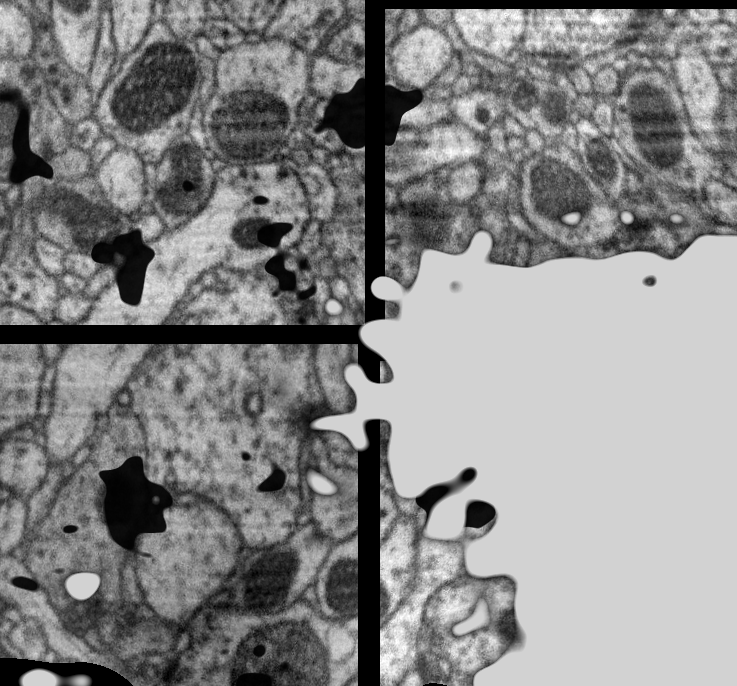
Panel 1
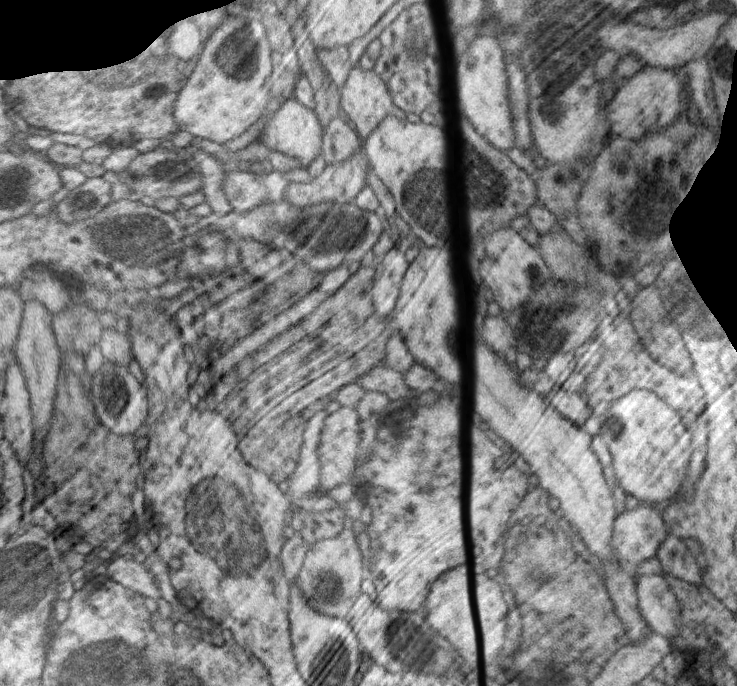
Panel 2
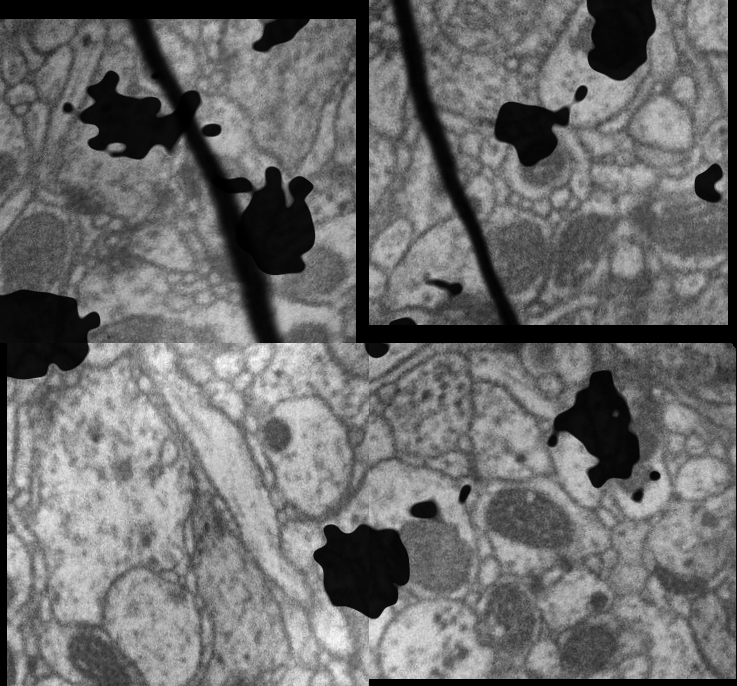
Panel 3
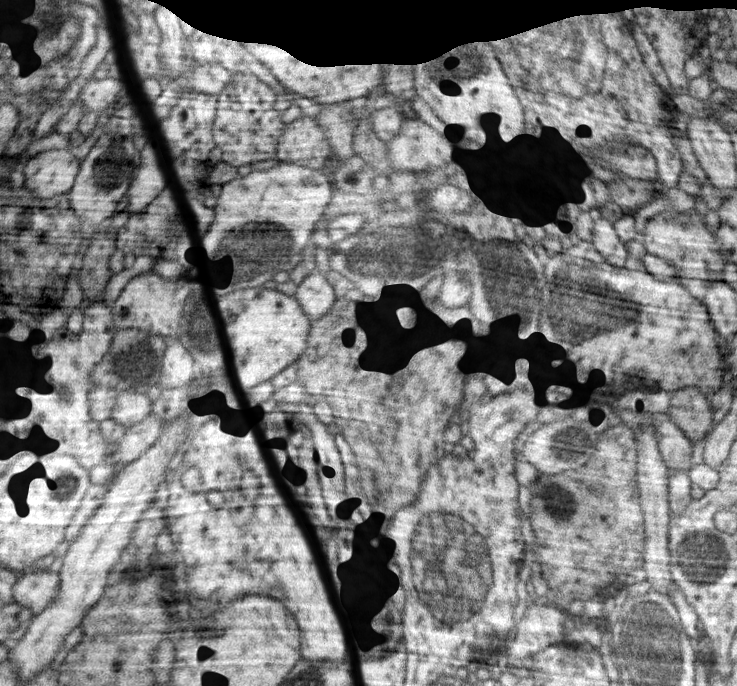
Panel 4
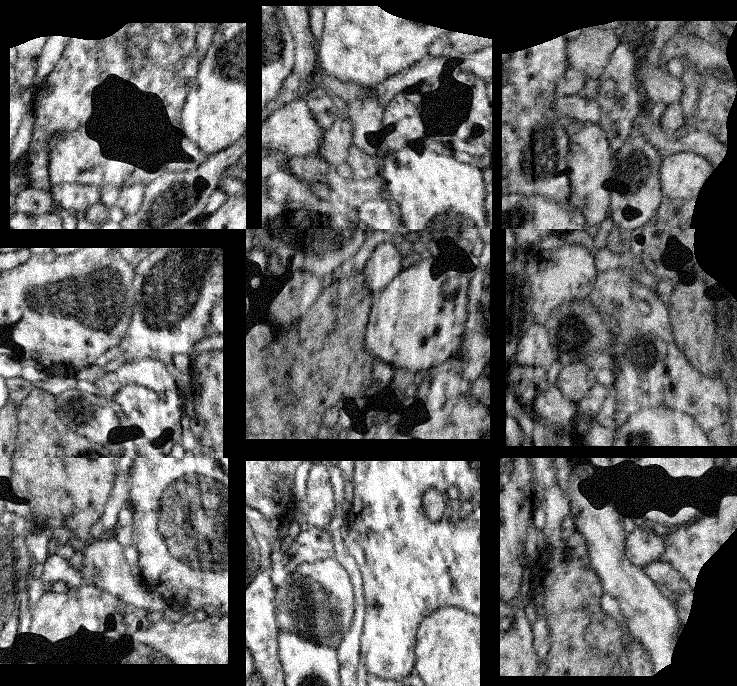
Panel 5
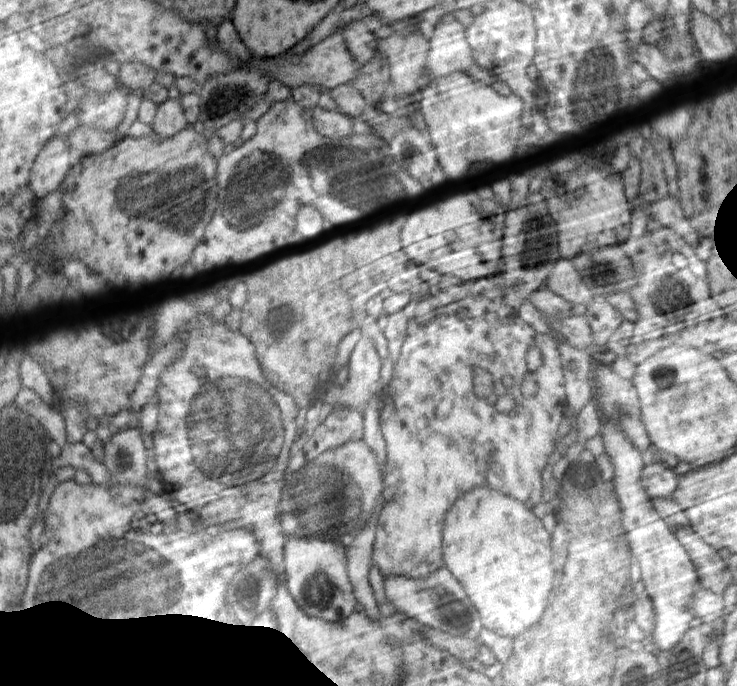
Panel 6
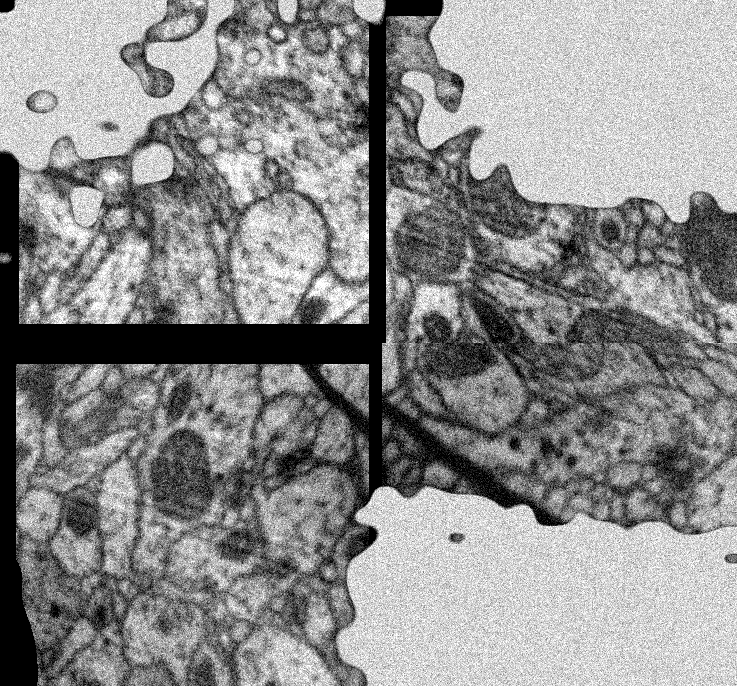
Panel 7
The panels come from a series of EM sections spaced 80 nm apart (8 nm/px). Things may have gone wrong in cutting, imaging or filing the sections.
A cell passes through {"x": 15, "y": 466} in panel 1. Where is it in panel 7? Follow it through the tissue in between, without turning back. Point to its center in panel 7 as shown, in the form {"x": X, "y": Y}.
{"x": 112, "y": 186}

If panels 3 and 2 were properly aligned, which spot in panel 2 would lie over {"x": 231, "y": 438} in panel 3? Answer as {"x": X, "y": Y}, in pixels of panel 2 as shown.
{"x": 571, "y": 438}

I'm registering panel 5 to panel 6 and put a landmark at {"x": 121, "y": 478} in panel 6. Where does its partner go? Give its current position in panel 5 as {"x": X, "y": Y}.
{"x": 102, "y": 582}

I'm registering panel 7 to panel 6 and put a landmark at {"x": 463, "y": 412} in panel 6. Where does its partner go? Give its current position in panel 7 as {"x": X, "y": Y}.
{"x": 291, "y": 130}

